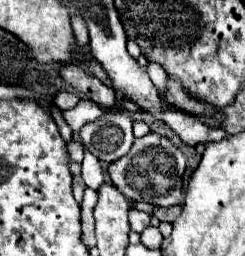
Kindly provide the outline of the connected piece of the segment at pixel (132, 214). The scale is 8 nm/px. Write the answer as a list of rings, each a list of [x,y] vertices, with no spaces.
[[[137,209],[129,211],[129,223],[131,223],[133,231],[141,233],[145,227],[149,227],[149,221],[151,221],[149,213],[143,213],[143,211],[137,211]]]

